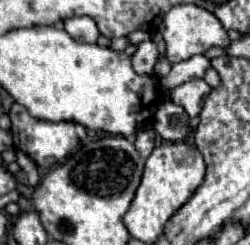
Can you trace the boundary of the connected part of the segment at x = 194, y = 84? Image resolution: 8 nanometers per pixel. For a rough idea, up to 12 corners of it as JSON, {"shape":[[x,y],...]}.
{"shape":[[192,79],[172,89],[170,101],[196,117],[212,87]]}

